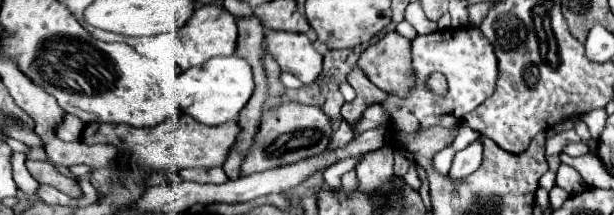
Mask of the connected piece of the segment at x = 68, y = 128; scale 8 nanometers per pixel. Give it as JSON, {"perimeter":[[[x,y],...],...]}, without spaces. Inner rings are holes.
{"perimeter":[[[65,113],[61,117],[61,121],[57,123],[57,129],[55,129],[53,137],[61,139],[61,141],[77,141],[79,135],[81,135],[81,129],[83,129],[83,121],[75,115]]]}

